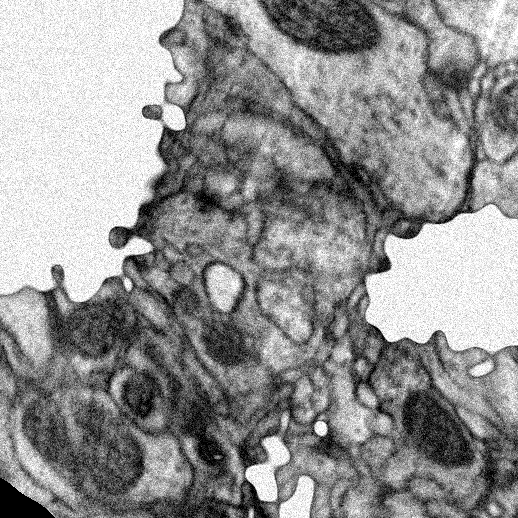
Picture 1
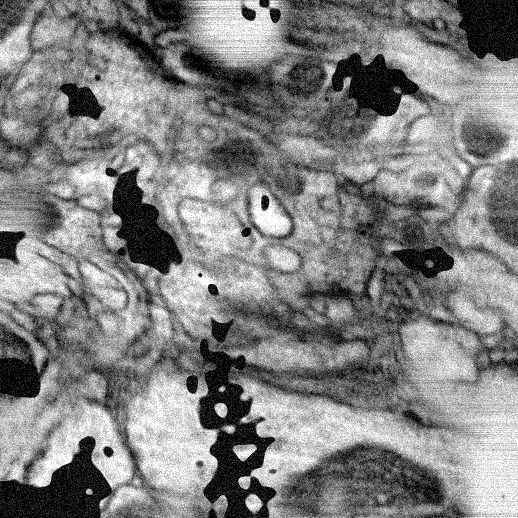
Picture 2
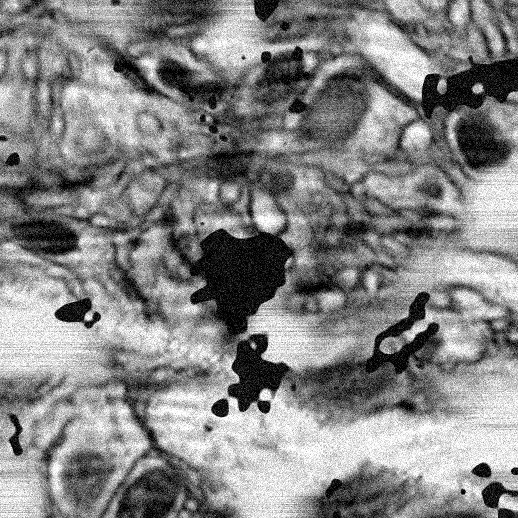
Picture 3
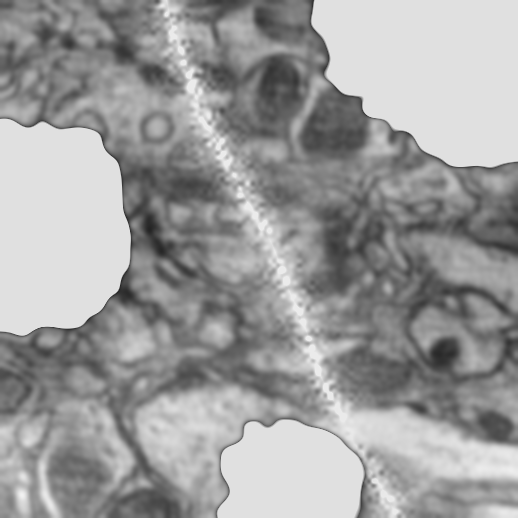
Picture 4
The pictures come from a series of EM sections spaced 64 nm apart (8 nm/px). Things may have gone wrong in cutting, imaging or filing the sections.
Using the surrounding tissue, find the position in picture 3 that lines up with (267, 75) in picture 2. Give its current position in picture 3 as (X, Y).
(243, 79)

